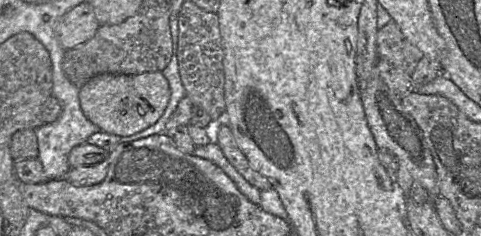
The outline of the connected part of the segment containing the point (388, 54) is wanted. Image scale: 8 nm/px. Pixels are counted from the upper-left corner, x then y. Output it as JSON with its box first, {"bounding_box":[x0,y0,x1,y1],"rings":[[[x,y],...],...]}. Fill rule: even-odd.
{"bounding_box":[377,19,423,75],"rings":[[[391,19],[377,32],[377,52],[395,67],[412,75],[423,53],[402,34],[397,23]]]}

